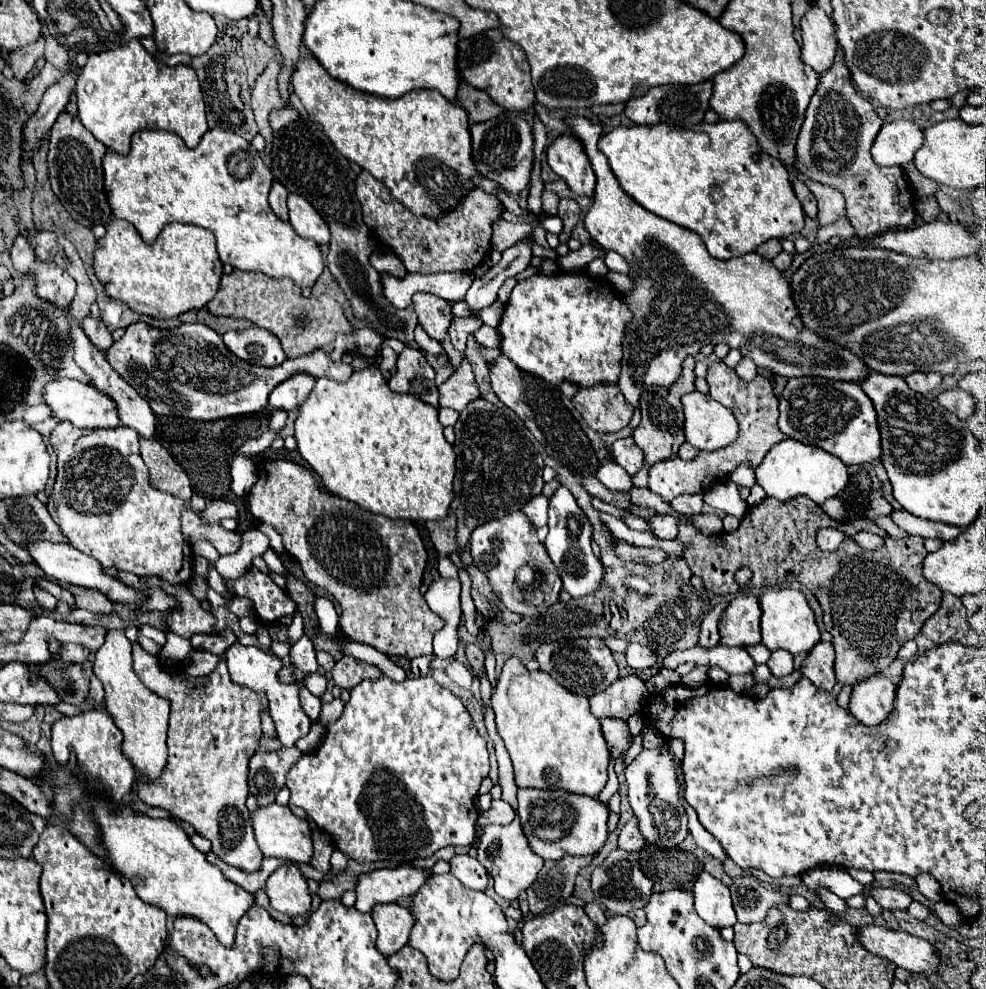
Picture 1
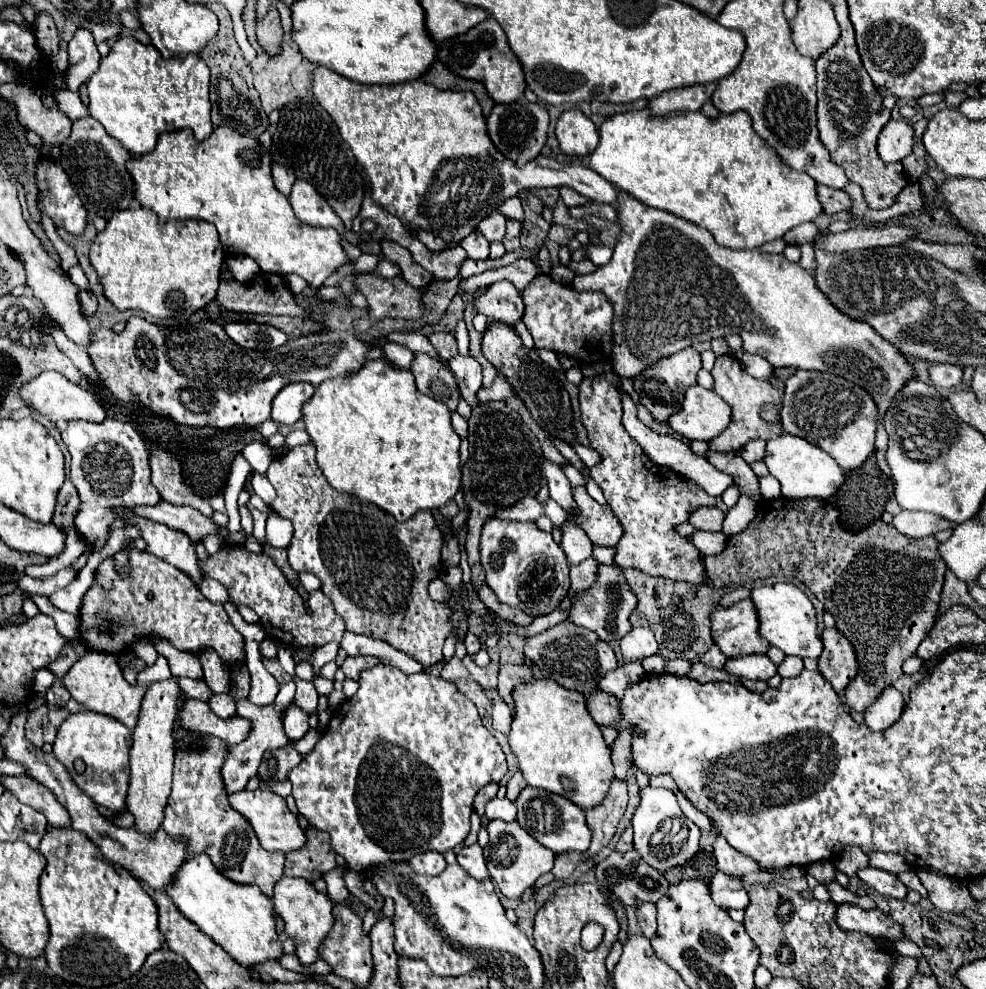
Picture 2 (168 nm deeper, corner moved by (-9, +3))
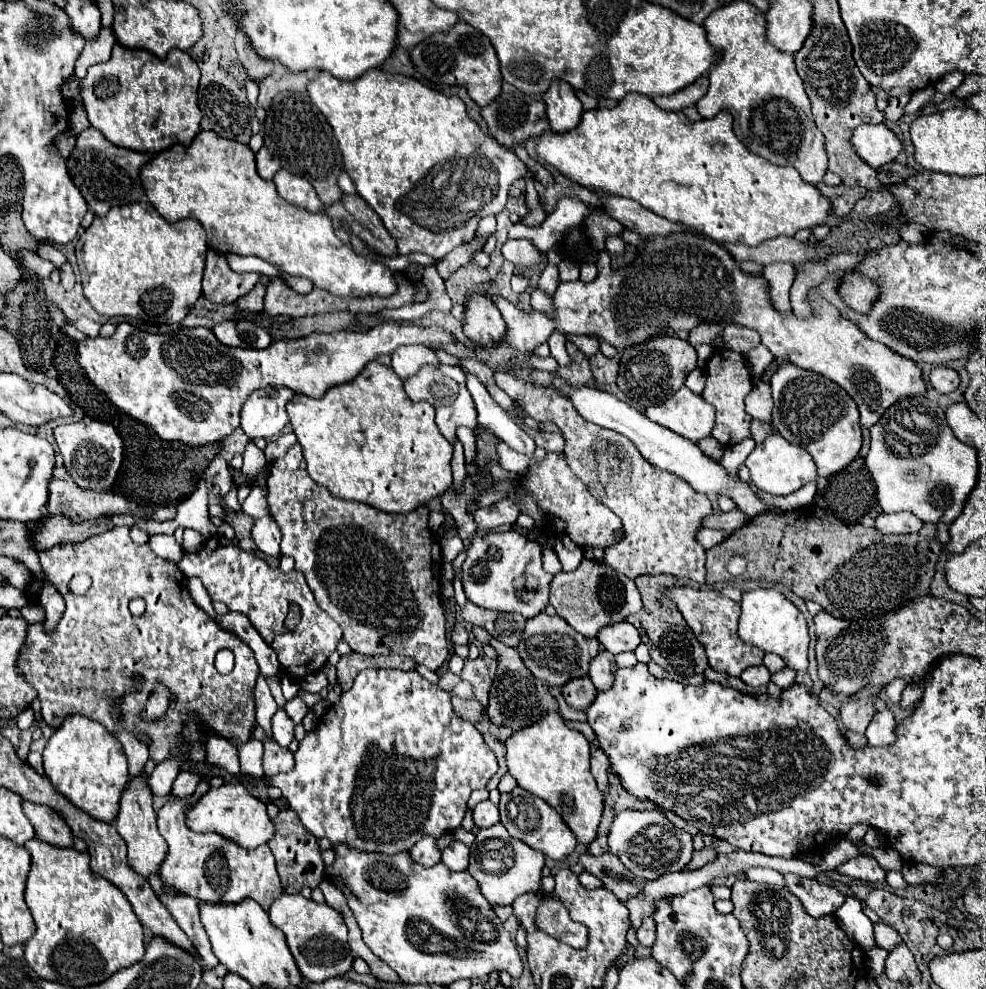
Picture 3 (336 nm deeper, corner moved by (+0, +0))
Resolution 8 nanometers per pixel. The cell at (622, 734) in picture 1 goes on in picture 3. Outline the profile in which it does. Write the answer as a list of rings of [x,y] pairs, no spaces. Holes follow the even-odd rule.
[[[588,677],[574,679],[572,683],[566,683],[562,687],[562,695],[570,707],[586,711],[592,705],[592,701],[596,699],[596,687],[592,685],[592,681]]]

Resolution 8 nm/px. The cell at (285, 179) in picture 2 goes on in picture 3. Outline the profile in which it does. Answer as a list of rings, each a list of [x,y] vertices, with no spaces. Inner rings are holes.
[[[262,147],[258,153],[256,153],[256,163],[258,163],[258,175],[266,181],[272,181],[276,171],[280,169],[280,163],[276,163],[276,159],[268,153],[266,147]]]

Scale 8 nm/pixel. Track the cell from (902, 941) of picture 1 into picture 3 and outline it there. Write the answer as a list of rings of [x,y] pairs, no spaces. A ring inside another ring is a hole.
[[[784,875],[786,885],[790,891],[802,901],[806,913],[812,917],[826,917],[834,915],[836,909],[844,903],[844,895],[828,885],[820,885],[814,879],[808,877],[798,877],[798,875]]]

